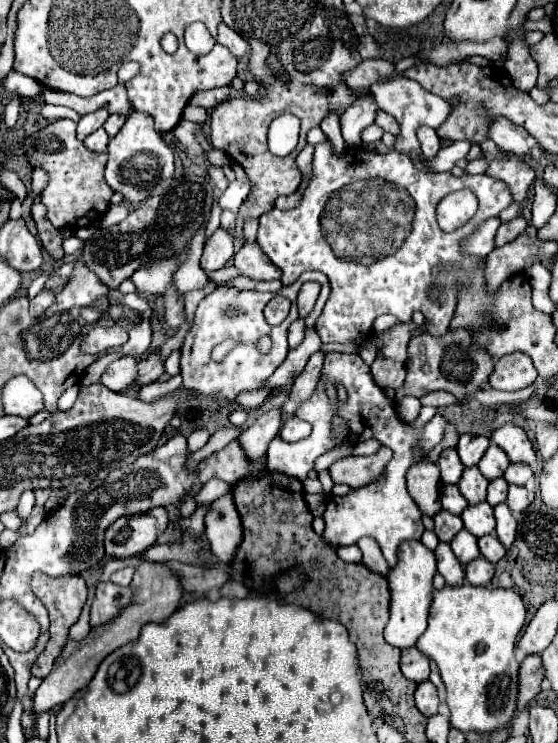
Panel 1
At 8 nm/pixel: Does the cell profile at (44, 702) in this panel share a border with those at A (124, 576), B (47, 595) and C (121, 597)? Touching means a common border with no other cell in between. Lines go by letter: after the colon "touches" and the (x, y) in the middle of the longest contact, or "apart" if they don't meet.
A: touches (132, 577)
B: touches (55, 659)
C: touches (119, 611)

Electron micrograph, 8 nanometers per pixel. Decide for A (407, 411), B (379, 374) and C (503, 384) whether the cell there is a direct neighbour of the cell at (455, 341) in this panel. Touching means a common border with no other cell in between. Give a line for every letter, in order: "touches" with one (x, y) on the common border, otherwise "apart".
A: touches (407, 395)
B: touches (405, 378)
C: touches (490, 373)

